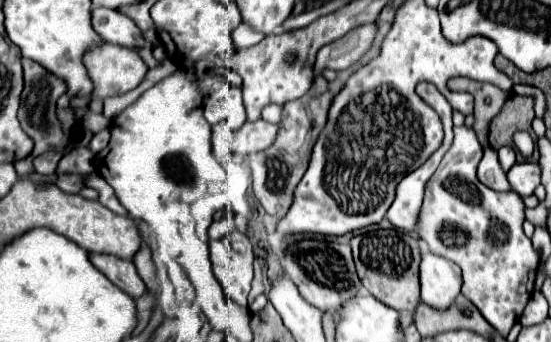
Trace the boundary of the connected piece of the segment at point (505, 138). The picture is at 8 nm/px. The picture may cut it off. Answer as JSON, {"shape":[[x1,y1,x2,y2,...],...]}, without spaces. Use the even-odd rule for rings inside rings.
{"shape":[[512,95,506,99,502,111,492,119,490,123,490,145,492,149,498,149,502,145,514,143,512,137,516,131,528,131,532,135,532,119,535,118,532,109,532,99]]}

